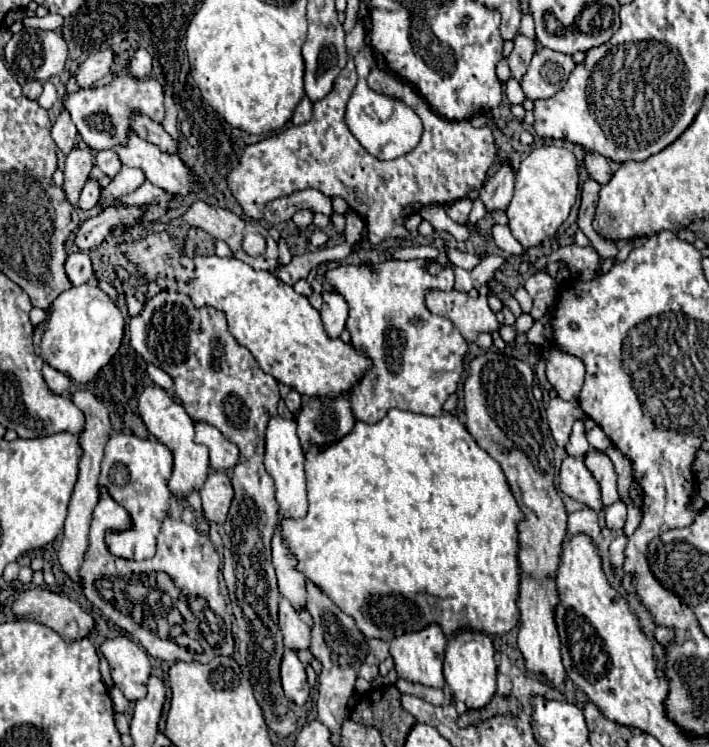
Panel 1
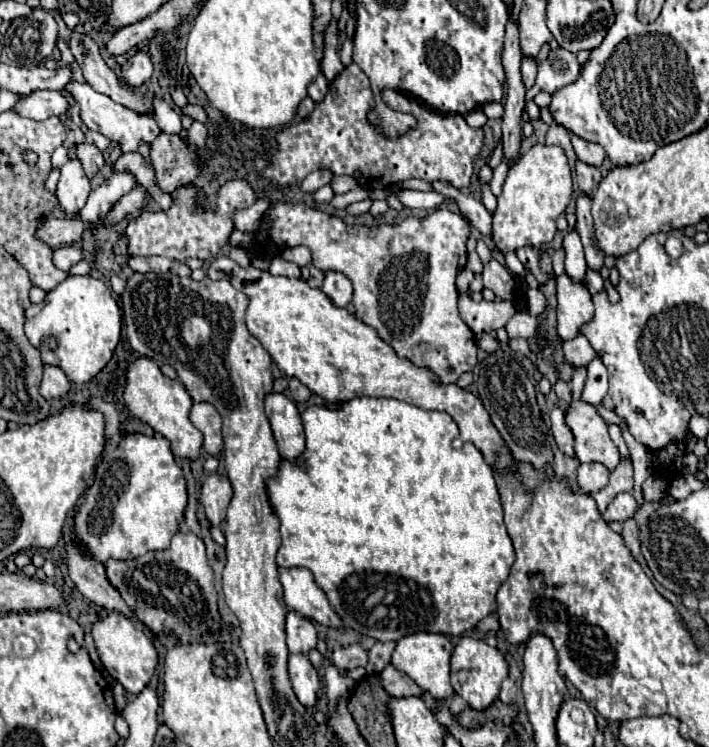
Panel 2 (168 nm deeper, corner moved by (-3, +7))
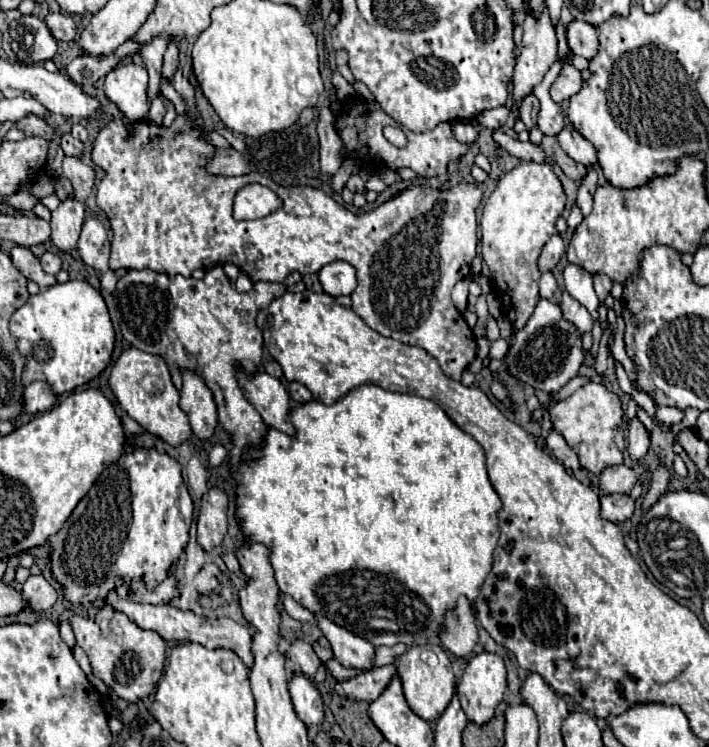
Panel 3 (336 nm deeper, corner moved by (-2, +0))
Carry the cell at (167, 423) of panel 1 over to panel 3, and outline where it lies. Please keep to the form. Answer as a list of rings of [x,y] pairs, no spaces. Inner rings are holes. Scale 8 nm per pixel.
[[[138,348],[124,350],[120,354],[120,358],[116,360],[116,364],[112,366],[110,388],[112,388],[118,404],[122,406],[122,410],[150,434],[160,436],[162,440],[166,440],[172,446],[182,444],[192,434],[188,418],[178,406],[180,392],[174,388],[168,366],[162,356],[148,354]]]

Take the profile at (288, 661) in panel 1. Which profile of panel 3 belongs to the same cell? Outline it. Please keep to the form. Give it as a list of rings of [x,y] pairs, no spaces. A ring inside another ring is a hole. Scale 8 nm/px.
[[[292,676],[288,688],[298,718],[306,726],[320,726],[324,720],[324,700],[314,682],[306,676]]]

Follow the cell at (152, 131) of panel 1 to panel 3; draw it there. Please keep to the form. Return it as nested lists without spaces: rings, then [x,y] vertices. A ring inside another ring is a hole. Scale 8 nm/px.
[[[56,12],[56,14],[46,14],[44,18],[48,30],[52,32],[52,36],[56,40],[66,40],[66,42],[74,42],[76,38],[76,24],[74,20],[68,16],[68,14],[62,14],[62,12]]]

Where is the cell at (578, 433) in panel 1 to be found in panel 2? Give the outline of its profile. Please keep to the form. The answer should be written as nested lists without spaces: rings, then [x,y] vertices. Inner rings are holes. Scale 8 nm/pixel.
[[[595,357],[587,365],[587,379],[585,379],[585,387],[581,393],[581,401],[589,403],[589,405],[599,405],[605,393],[607,393],[607,369]]]

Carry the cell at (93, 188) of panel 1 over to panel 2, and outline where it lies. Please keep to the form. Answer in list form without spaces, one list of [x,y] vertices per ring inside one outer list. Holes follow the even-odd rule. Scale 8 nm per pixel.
[[[87,143],[77,145],[77,159],[81,161],[81,165],[85,169],[85,175],[89,179],[93,179],[105,165],[105,159],[103,159],[101,151],[95,149],[93,145],[87,145]]]

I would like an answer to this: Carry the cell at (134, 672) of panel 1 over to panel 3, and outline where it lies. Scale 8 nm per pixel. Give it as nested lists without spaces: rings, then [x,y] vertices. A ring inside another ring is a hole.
[[[104,606],[94,620],[72,616],[70,626],[76,644],[88,654],[94,676],[98,676],[116,696],[126,702],[138,702],[154,692],[166,662],[166,640],[158,632],[140,628],[112,606]]]

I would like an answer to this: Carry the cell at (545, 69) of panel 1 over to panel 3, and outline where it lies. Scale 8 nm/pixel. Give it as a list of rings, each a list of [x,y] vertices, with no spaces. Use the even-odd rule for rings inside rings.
[[[564,64],[558,80],[552,84],[550,88],[550,94],[552,94],[552,100],[558,102],[558,104],[564,104],[568,102],[578,90],[582,88],[582,76],[580,72],[572,66],[572,64]]]

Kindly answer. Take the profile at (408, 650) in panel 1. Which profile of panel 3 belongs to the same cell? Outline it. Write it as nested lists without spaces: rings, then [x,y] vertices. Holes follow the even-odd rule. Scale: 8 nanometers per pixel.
[[[440,644],[416,646],[416,648],[410,648],[406,654],[398,656],[394,666],[396,666],[398,676],[402,680],[404,696],[406,696],[410,710],[426,722],[438,720],[454,696],[454,682],[456,682],[452,662],[450,662],[446,650]]]

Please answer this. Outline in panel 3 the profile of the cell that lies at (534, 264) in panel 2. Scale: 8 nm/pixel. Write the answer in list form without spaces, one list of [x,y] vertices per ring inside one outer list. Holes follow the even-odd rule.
[[[554,234],[554,236],[546,242],[546,246],[544,246],[542,254],[540,254],[540,260],[538,260],[538,264],[540,264],[542,272],[552,270],[552,268],[560,262],[560,258],[562,258],[562,254],[564,254],[564,252],[566,252],[566,248],[564,248],[562,238],[560,238],[558,234]]]

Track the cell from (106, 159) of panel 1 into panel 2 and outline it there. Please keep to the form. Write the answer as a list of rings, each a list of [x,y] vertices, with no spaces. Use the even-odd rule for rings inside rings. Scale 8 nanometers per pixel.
[[[89,131],[85,139],[87,139],[87,143],[95,145],[95,147],[97,147],[97,149],[101,149],[101,151],[105,151],[105,149],[111,145],[111,141],[109,141],[107,137],[103,137],[101,133],[95,133],[95,131]]]

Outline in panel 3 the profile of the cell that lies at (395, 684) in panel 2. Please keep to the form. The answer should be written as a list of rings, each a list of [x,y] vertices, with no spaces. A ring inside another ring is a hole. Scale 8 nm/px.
[[[380,666],[380,668],[372,668],[366,672],[360,672],[348,680],[336,682],[334,692],[342,698],[348,700],[364,700],[364,702],[372,702],[376,700],[382,690],[386,688],[386,684],[396,676],[396,668],[394,666]]]

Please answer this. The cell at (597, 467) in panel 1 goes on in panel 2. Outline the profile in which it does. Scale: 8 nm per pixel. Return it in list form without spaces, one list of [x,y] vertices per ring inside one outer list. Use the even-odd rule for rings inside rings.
[[[577,369],[571,379],[573,405],[567,411],[567,425],[575,435],[575,455],[579,461],[599,461],[613,471],[619,465],[619,451],[607,433],[607,423],[597,415],[595,407],[579,399],[583,383],[585,369]]]

